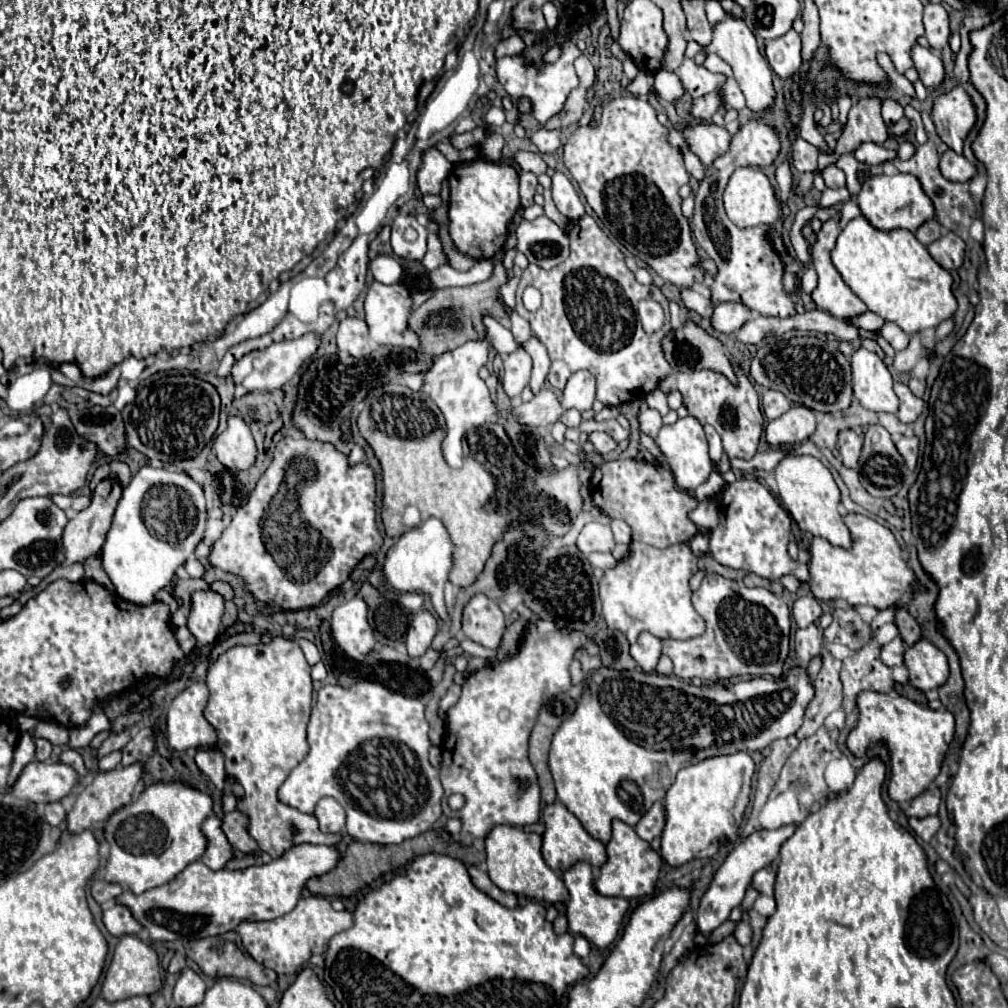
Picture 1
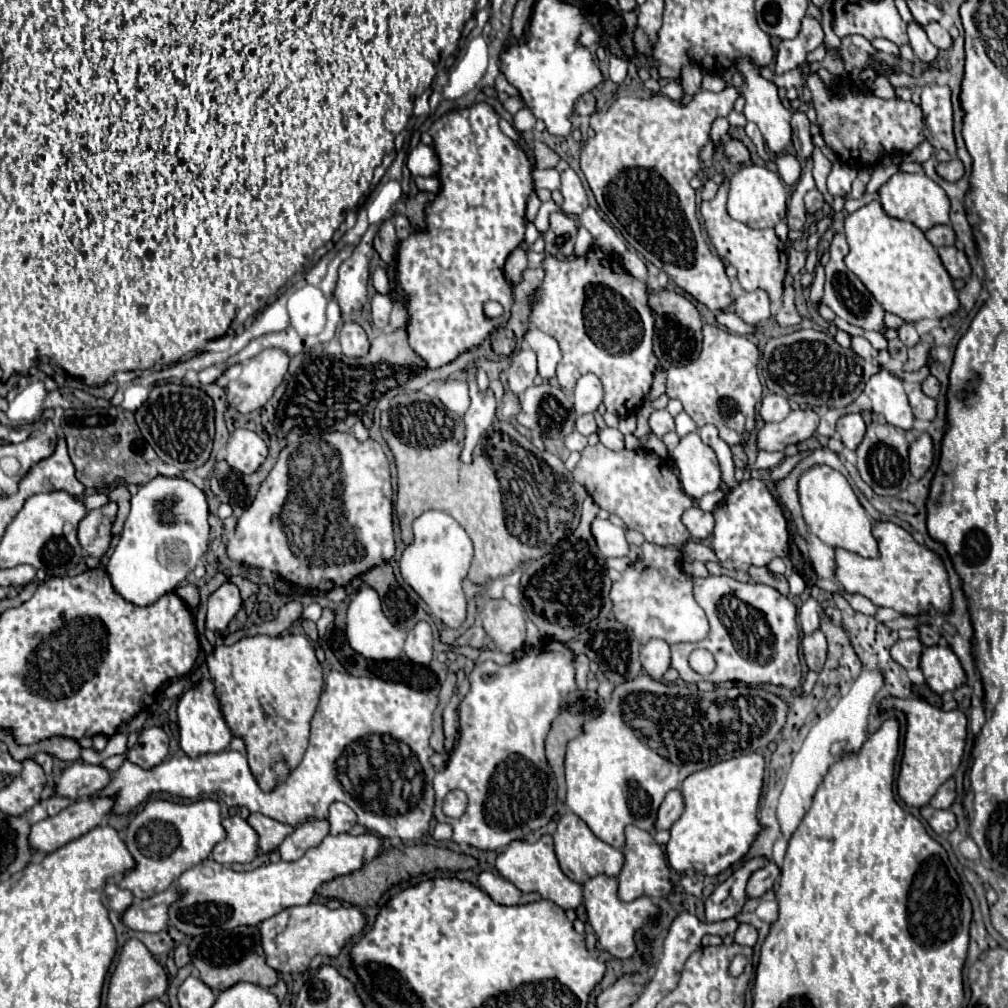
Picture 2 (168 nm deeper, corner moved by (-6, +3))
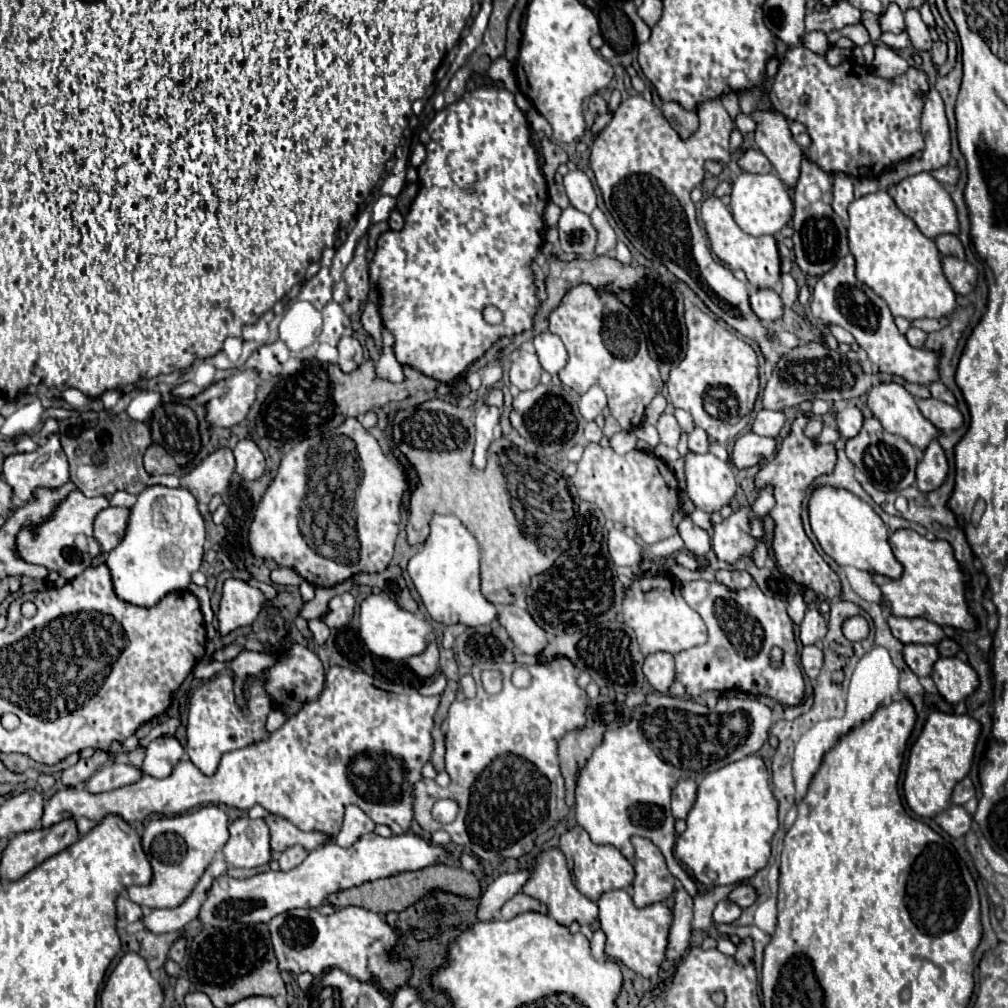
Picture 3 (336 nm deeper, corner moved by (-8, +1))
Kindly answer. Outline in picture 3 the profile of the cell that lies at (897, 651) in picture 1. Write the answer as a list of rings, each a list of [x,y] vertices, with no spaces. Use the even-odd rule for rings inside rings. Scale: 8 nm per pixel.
[[[906,644],[904,646],[904,660],[910,666],[910,670],[918,676],[930,676],[932,674],[932,666],[936,664],[936,660],[940,658],[938,648],[932,644]]]

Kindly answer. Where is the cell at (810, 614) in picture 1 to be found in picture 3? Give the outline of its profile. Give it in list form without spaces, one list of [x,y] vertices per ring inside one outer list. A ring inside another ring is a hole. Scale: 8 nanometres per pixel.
[[[808,608],[806,616],[800,624],[800,642],[804,646],[820,644],[820,640],[826,636],[826,620],[816,608]]]

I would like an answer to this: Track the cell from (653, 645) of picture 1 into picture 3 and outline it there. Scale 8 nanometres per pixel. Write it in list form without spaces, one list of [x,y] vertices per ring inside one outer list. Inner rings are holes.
[[[666,652],[648,656],[644,660],[644,676],[656,692],[666,694],[674,682],[674,656],[668,656]]]

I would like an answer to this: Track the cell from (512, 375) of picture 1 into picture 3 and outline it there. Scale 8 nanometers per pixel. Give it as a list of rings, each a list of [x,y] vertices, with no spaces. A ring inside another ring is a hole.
[[[524,348],[510,366],[510,382],[518,390],[532,390],[540,384],[540,360],[532,348]]]

